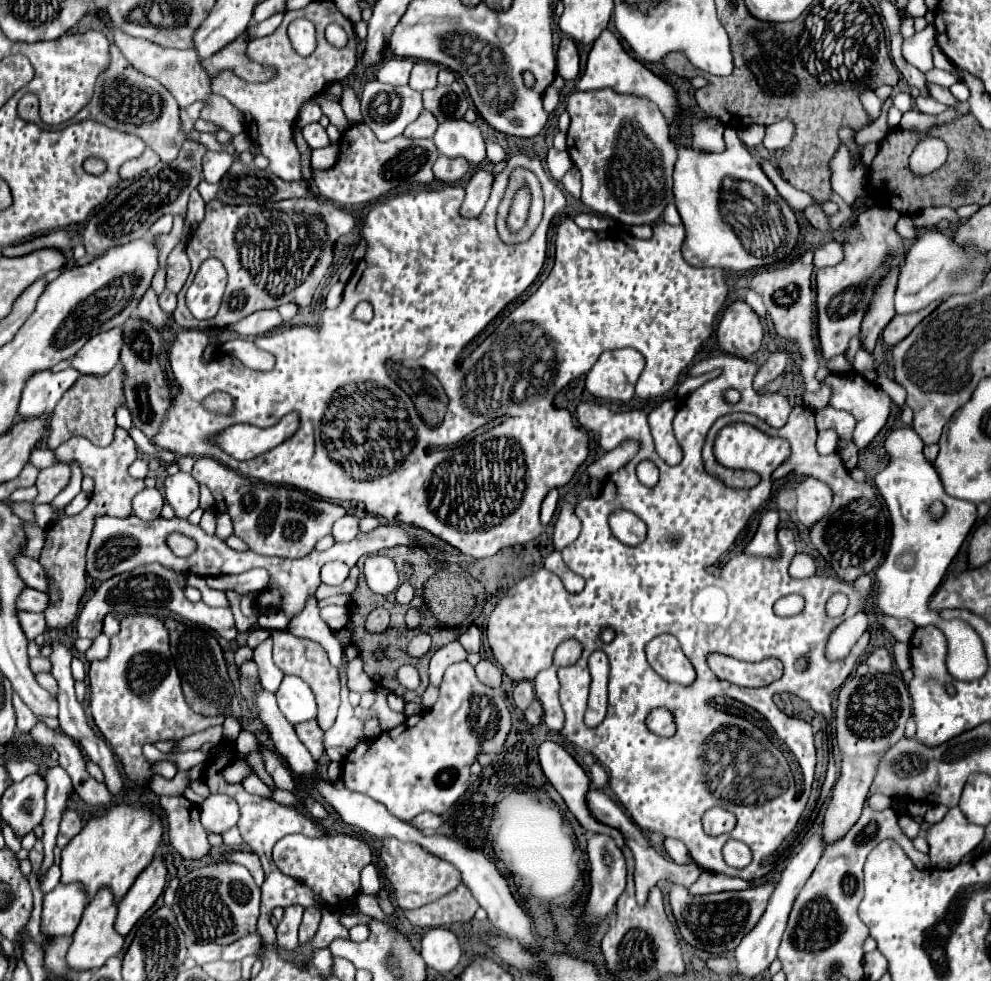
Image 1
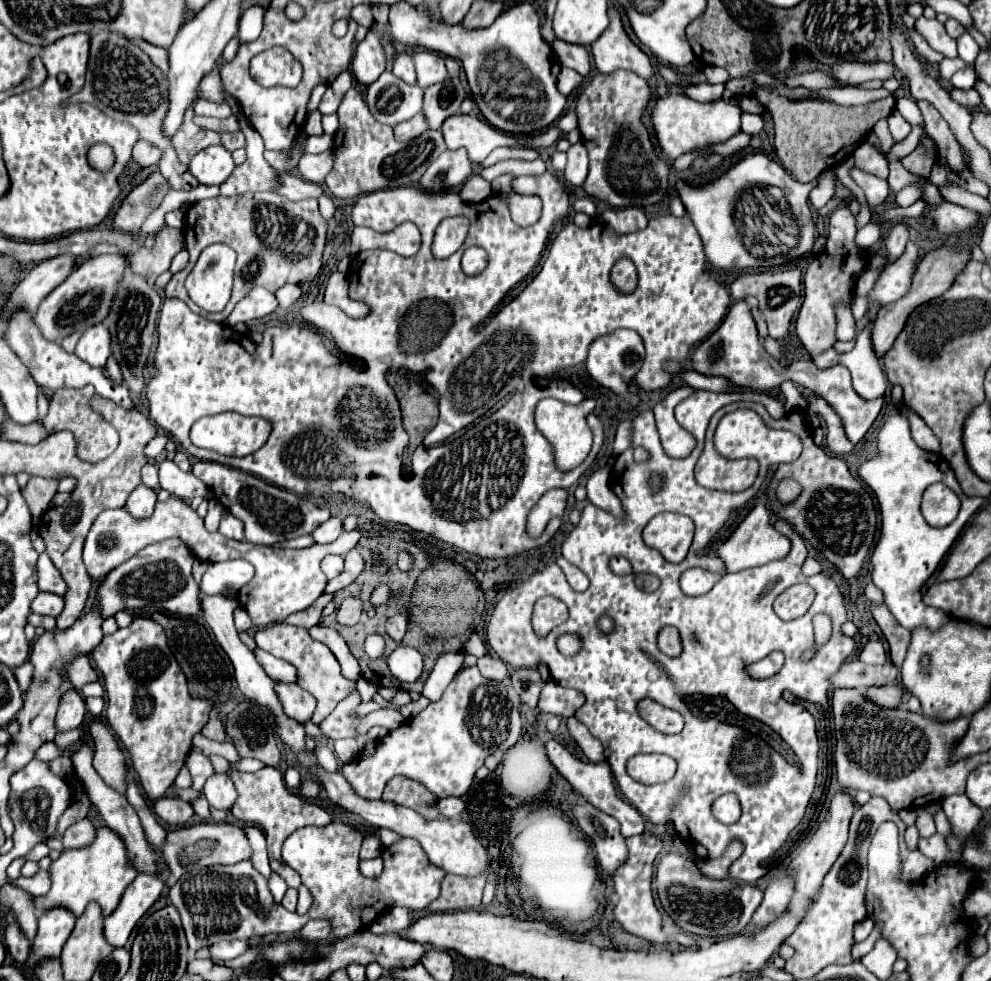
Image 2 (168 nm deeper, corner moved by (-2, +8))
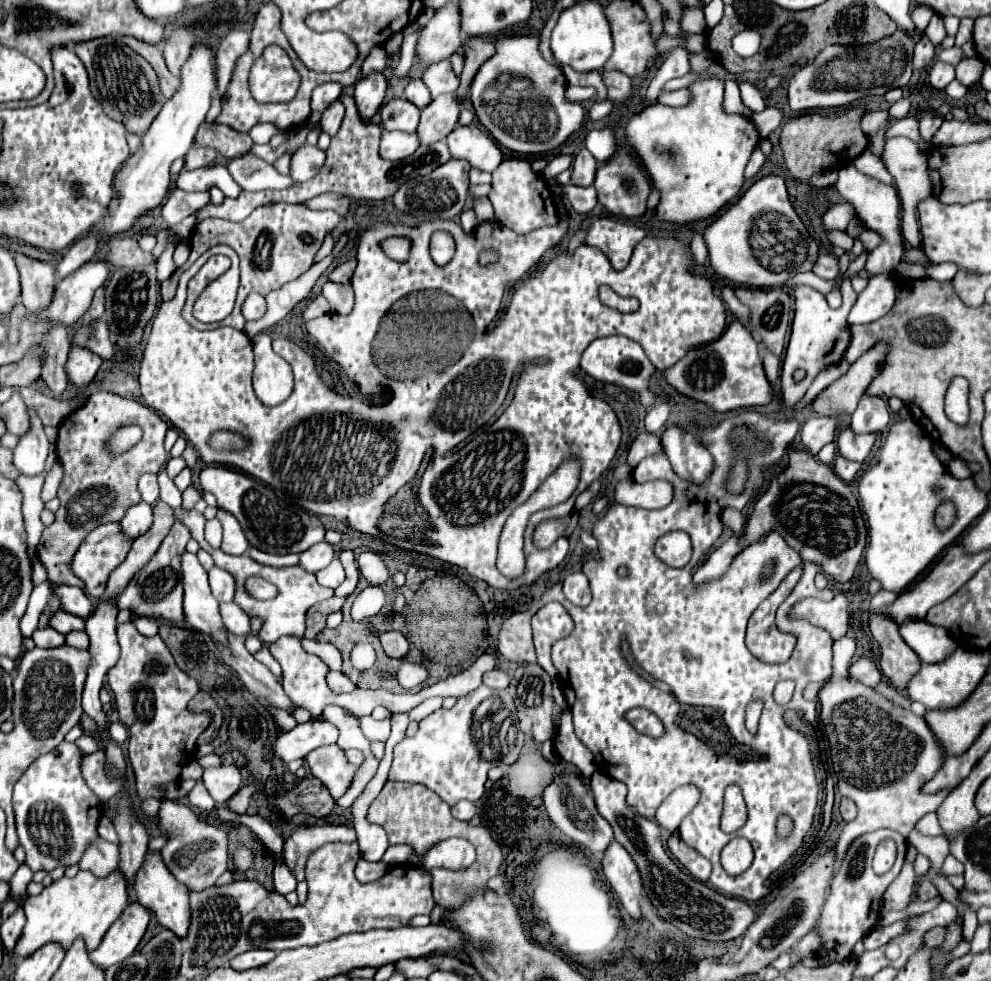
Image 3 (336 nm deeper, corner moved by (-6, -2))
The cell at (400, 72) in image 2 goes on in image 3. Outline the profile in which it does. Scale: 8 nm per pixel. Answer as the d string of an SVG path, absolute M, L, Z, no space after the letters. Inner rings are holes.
M413 78L407 86L405 86L405 98L409 102L413 102L417 108L425 108L431 102L431 94L427 90L427 86L423 84L421 78Z

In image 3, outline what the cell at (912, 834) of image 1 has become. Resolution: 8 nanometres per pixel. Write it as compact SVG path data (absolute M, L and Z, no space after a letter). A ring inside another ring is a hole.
M905 864L903 870L901 870L901 874L895 878L895 882L883 894L885 908L891 908L891 910L903 910L903 908L907 908L909 902L911 902L913 886L915 886L913 864Z

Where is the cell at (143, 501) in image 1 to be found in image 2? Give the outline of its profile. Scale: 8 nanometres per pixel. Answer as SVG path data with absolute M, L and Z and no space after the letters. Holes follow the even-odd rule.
M139 484L131 492L131 496L129 496L127 504L125 504L125 510L133 518L149 518L153 514L155 504L157 504L157 492L147 488L147 486L143 486L143 484Z

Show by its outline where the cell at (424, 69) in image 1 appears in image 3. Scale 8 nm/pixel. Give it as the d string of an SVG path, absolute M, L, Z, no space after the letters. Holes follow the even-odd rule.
M449 60L429 66L429 70L423 72L421 80L425 82L433 98L437 98L439 94L447 94L447 92L453 94L459 88L459 78L453 72L453 66Z

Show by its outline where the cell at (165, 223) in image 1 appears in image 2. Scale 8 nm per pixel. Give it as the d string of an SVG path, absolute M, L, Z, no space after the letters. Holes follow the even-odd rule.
M181 208L173 210L173 212L167 212L165 214L165 224L171 226L171 228L183 228L183 224L185 224L185 212Z

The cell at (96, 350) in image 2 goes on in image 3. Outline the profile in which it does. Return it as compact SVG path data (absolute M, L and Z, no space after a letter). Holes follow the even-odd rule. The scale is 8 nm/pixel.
M71 348L69 358L65 362L65 372L67 372L69 384L73 384L77 388L89 386L93 382L95 374L99 372L99 366L101 366L101 358L97 358L95 354L89 354L89 350Z

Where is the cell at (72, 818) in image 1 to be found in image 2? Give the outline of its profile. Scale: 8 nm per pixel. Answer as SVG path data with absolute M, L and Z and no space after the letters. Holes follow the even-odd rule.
M83 818L79 822L75 822L73 826L67 828L65 836L63 836L63 846L67 850L73 850L73 848L83 848L85 844L91 844L93 842L93 836L95 836L95 826L89 818Z

